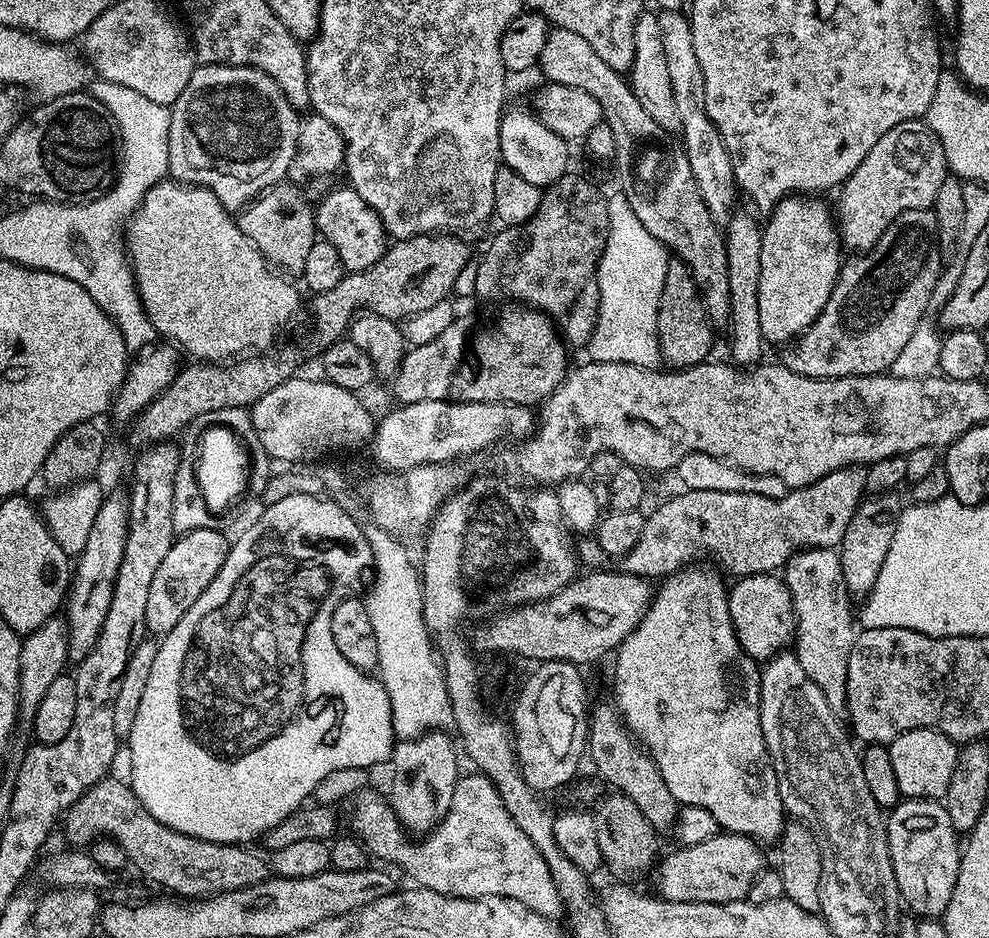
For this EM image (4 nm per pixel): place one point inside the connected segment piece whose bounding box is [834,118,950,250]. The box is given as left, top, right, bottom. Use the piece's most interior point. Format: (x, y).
(905, 169)

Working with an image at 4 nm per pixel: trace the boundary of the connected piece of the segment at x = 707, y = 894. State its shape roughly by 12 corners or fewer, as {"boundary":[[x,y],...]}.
{"boundary":[[717,831],[655,869],[674,902],[734,902],[765,871],[759,843]]}

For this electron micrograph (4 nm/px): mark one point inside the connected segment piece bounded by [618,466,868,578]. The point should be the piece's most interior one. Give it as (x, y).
(747, 533)

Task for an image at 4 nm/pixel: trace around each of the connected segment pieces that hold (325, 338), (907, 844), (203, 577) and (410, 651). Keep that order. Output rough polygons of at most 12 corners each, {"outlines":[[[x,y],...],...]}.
{"outlines":[[[456,234],[389,243],[311,297],[329,348],[358,310],[403,322],[445,300],[470,262]],[[903,799],[885,828],[901,901],[939,919],[961,847],[943,803]],[[219,527],[177,535],[150,581],[146,629],[162,638],[226,562]],[[375,526],[378,679],[397,741],[455,729],[424,586],[397,537]]]}

